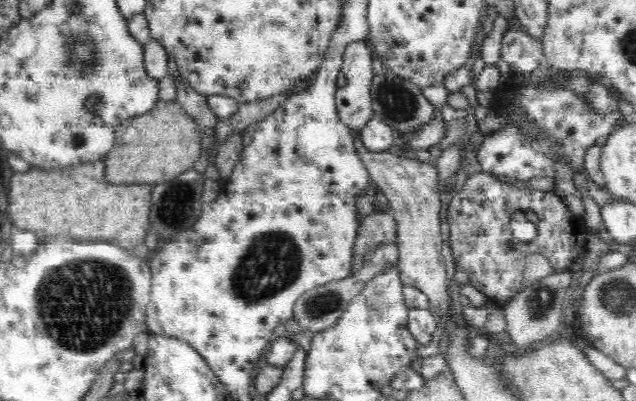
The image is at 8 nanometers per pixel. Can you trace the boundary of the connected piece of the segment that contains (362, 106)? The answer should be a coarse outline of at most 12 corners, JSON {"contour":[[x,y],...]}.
{"contour":[[368,45],[343,54],[335,107],[359,131],[373,118]]}

